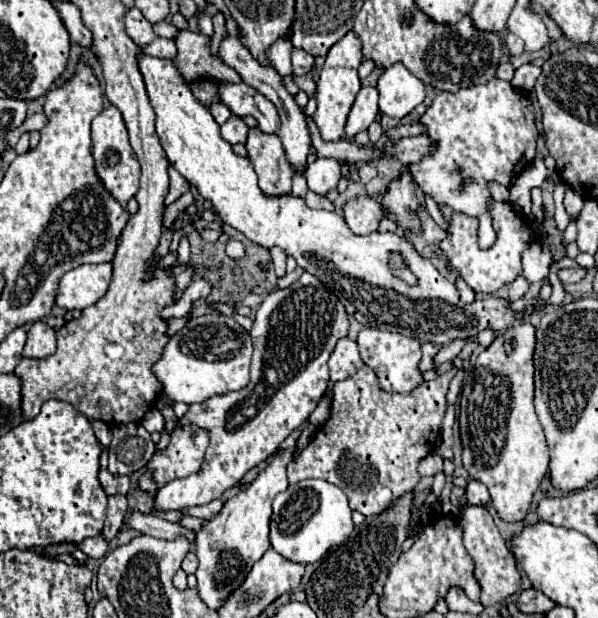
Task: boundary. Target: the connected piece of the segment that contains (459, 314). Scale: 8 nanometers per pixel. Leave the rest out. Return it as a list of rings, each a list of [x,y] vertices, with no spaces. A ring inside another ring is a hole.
[[[139,49],[137,63],[139,63],[139,71],[143,75],[145,87],[147,87],[149,101],[151,101],[155,115],[157,115],[155,129],[157,129],[157,135],[161,139],[161,147],[165,149],[171,165],[191,185],[195,185],[205,199],[209,199],[213,203],[215,211],[219,213],[219,217],[223,219],[225,225],[231,225],[233,229],[241,231],[249,241],[253,241],[261,247],[267,247],[267,249],[281,247],[285,251],[285,255],[293,257],[301,269],[305,269],[307,273],[315,275],[319,281],[329,285],[329,289],[333,289],[333,293],[337,293],[339,301],[345,305],[345,311],[351,317],[355,317],[361,325],[373,327],[373,329],[389,329],[389,331],[395,331],[395,333],[401,333],[407,337],[415,337],[421,343],[425,343],[425,339],[427,339],[435,345],[447,345],[455,339],[463,339],[463,341],[475,339],[477,333],[485,331],[485,329],[505,331],[515,323],[517,313],[509,307],[509,299],[503,299],[499,295],[485,295],[483,299],[475,299],[473,303],[463,305],[459,299],[457,287],[445,275],[441,275],[435,269],[435,265],[429,259],[425,259],[407,237],[397,235],[397,233],[379,233],[379,231],[369,233],[369,235],[355,235],[347,227],[345,219],[339,213],[309,209],[303,199],[297,199],[293,195],[265,197],[257,185],[257,175],[253,171],[251,161],[245,157],[237,157],[233,153],[231,145],[225,139],[221,139],[217,121],[213,119],[209,109],[193,97],[191,89],[187,87],[185,79],[181,77],[181,73],[173,65],[173,61],[151,57],[151,55],[143,53],[143,49]],[[391,253],[401,253],[405,265],[417,277],[415,285],[409,285],[403,279],[399,279],[397,275],[393,275],[393,271],[389,267]]]

